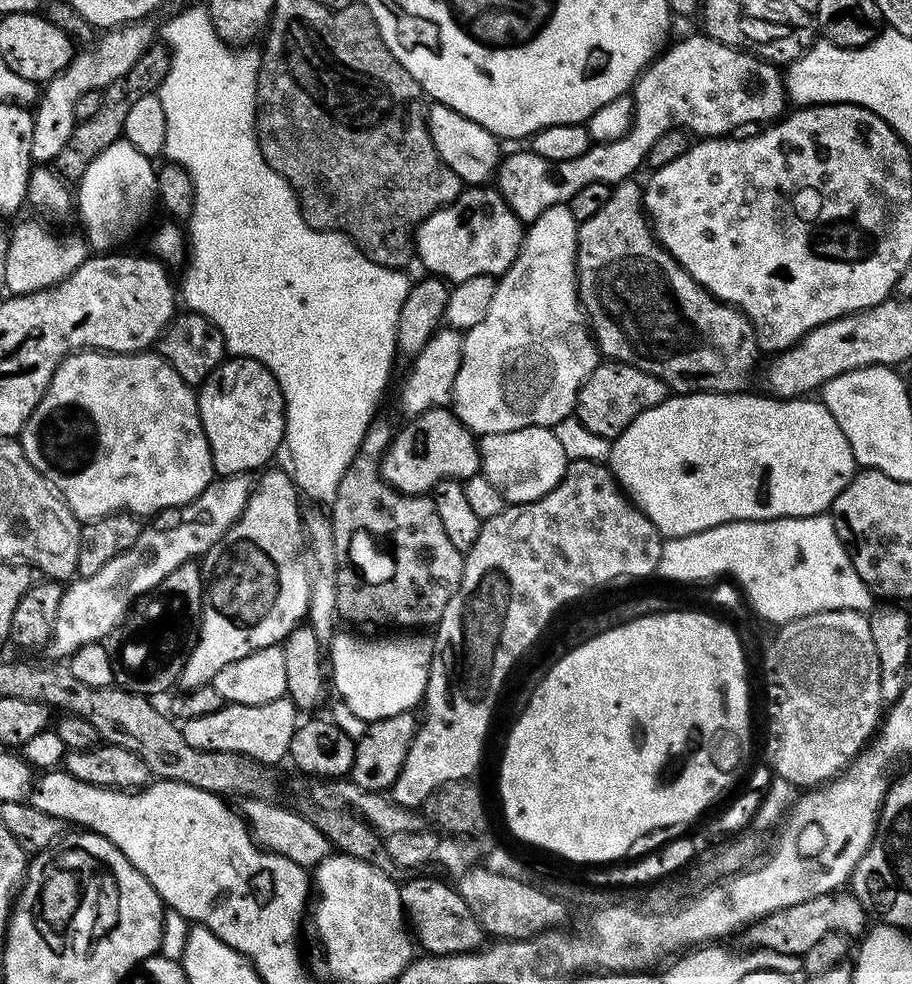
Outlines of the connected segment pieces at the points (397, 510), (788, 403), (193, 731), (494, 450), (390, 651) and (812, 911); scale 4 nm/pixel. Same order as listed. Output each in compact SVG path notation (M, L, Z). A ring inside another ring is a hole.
M373 419L371 426L366 430L366 434L360 443L360 449L356 451L354 462L350 462L346 474L342 474L342 482L338 482L336 497L330 505L330 519L332 521L332 529L334 530L334 554L338 558L338 570L336 571L336 614L341 621L349 620L352 624L389 624L392 627L389 629L392 630L428 630L440 623L450 598L454 598L454 590L458 590L458 586L462 582L465 553L460 552L458 546L454 546L454 542L450 542L450 537L447 536L446 530L442 526L442 521L438 518L431 495L407 496L405 492L399 492L396 488L391 488L382 479L380 475L380 462L384 459L384 451L392 443L394 428L391 428L386 421L380 419Z
M689 392L672 394L658 406L638 414L634 422L610 444L610 467L617 484L624 489L629 500L645 512L652 525L660 531L664 538L689 536L702 530L710 530L714 526L729 524L735 520L777 520L787 516L819 516L831 509L834 498L846 490L853 476L858 471L854 454L850 450L850 442L842 430L838 430L838 422L826 410L826 406L816 398L773 398L771 395L748 396L742 392Z
M287 696L274 702L261 704L229 704L214 710L214 714L205 714L202 718L190 718L180 724L182 738L186 738L194 750L222 750L249 756L259 764L276 766L287 757L290 750L290 738L298 723L298 710Z
M523 428L502 434L479 437L480 472L494 482L494 486L509 505L533 504L542 498L564 476L570 463L566 450L558 442L552 428Z
M344 630L326 644L326 660L330 665L330 684L336 687L336 696L358 716L371 722L390 718L390 714L413 711L423 701L428 667L432 661L432 640L424 634L388 634L385 640L367 640L364 636L351 636Z
M829 894L810 898L806 902L798 902L798 906L786 906L782 910L772 912L768 916L763 916L761 920L755 920L743 929L745 945L752 948L765 948L774 950L780 954L794 954L804 957L817 942L828 935L841 933L845 937L859 937L865 931L864 916L866 909L856 901L856 897L851 894Z

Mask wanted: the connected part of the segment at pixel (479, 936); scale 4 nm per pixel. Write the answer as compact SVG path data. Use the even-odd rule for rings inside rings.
M412 878L400 884L399 898L415 940L427 955L449 956L477 951L485 933L455 887L434 878Z

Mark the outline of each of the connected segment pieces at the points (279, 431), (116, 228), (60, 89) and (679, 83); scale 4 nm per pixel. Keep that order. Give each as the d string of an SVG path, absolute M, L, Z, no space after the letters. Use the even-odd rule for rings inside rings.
M249 356L225 358L199 385L198 399L202 426L212 455L212 471L217 477L255 473L255 468L263 469L269 463L267 460L276 451L281 451L284 443L284 399L274 374L270 374L262 362Z
M123 138L106 146L106 150L86 166L86 174L78 181L78 220L80 216L84 223L82 232L89 249L104 254L122 243L135 230L144 212L144 203L153 199L155 191L156 168L149 156L142 154L142 150L134 150Z
M145 18L136 20L132 24L121 24L118 28L107 29L95 43L83 49L85 52L77 51L73 55L72 61L66 66L66 70L62 70L53 80L49 80L47 84L43 85L42 95L35 105L32 118L34 122L32 131L33 161L52 162L55 161L58 154L62 154L62 146L66 146L66 142L70 142L70 134L76 129L78 123L74 114L74 105L78 103L78 98L82 98L82 94L100 92L107 84L114 82L114 78L122 78L126 74L126 70L130 70L130 66L134 66L134 62L138 62L138 58L142 58L144 51L153 47L158 28L155 23L152 25L152 22L151 19Z
M703 34L688 36L685 40L674 44L665 47L636 79L630 93L632 129L622 138L605 144L593 143L592 147L586 150L586 154L582 154L582 158L570 158L570 162L550 162L530 150L512 152L509 156L507 153L501 159L500 167L496 169L494 184L510 206L510 210L514 210L514 214L521 222L536 220L555 204L567 204L568 199L578 194L578 190L582 190L582 186L587 184L602 182L615 186L635 177L640 164L642 168L647 161L650 146L654 146L654 141L662 138L662 134L683 130L696 138L727 136L735 133L735 128L740 128L743 124L756 124L759 120L772 122L785 115L784 78L777 65L769 64L767 60L761 60L760 57L753 56L751 52L746 52L742 48L731 48L722 42L711 40Z

